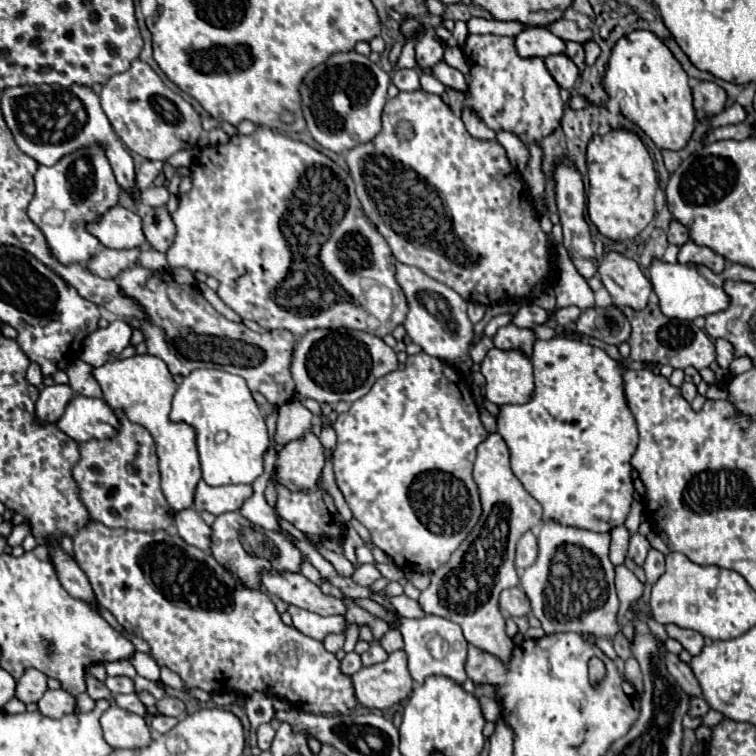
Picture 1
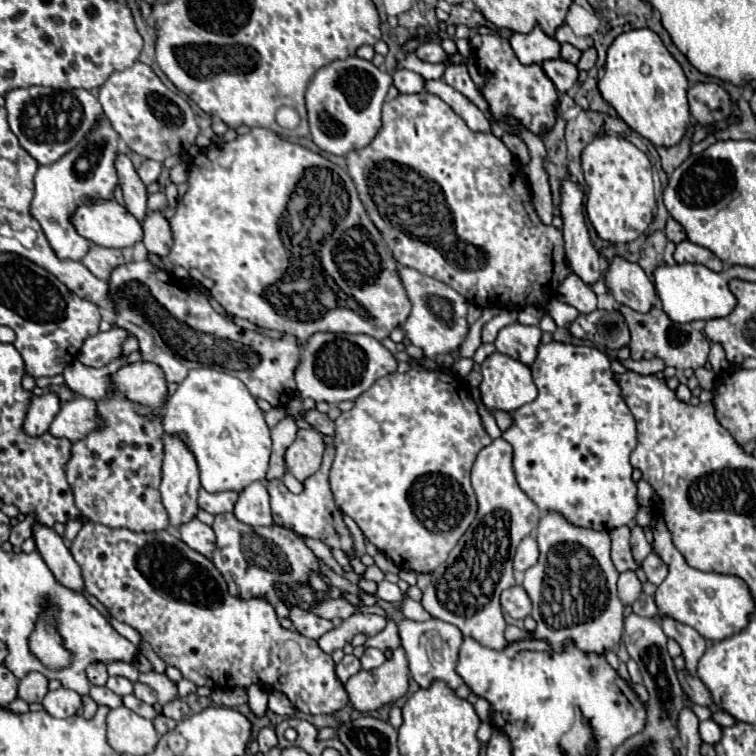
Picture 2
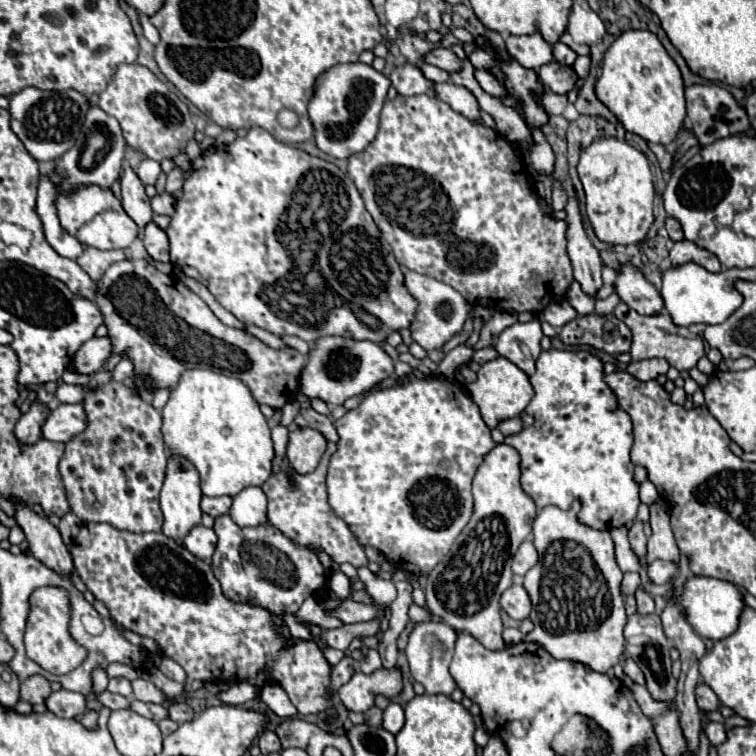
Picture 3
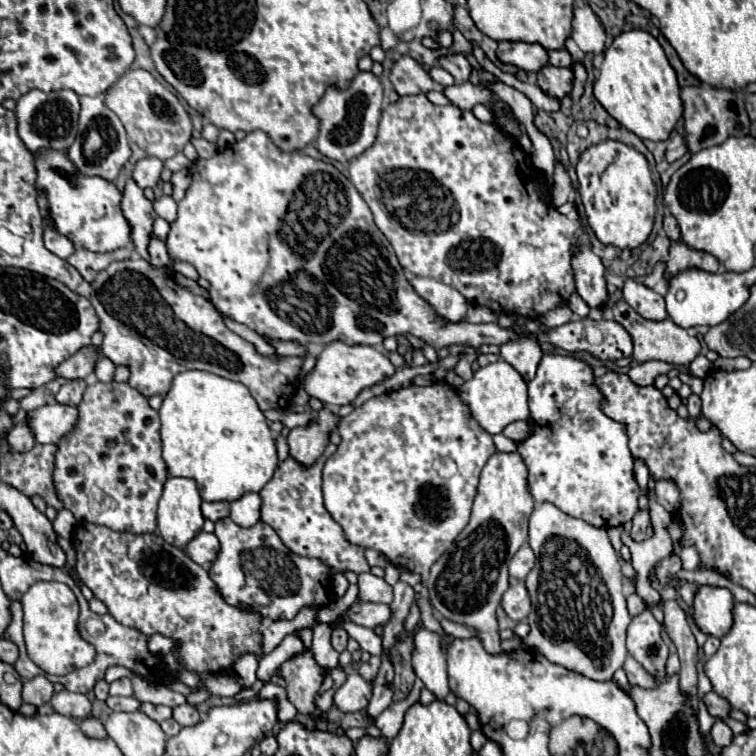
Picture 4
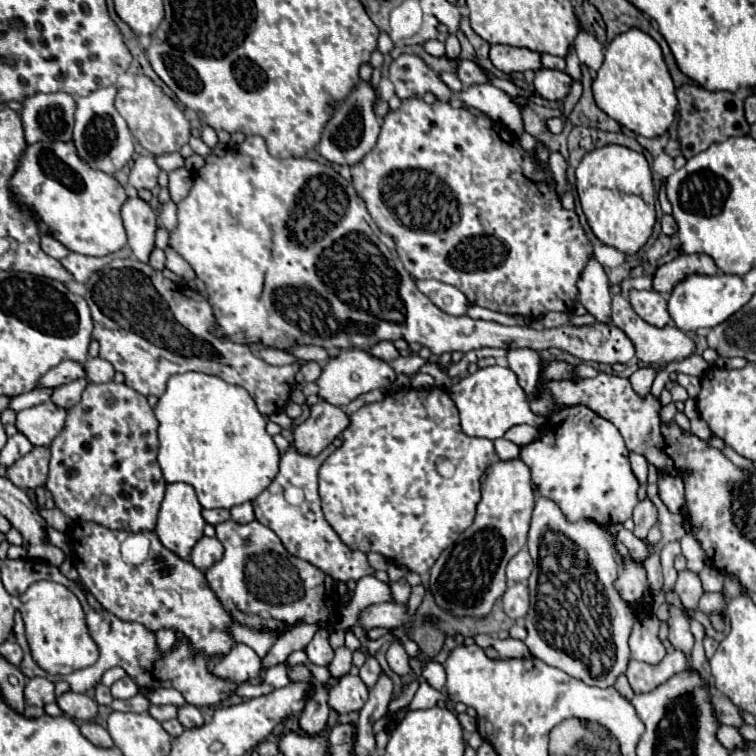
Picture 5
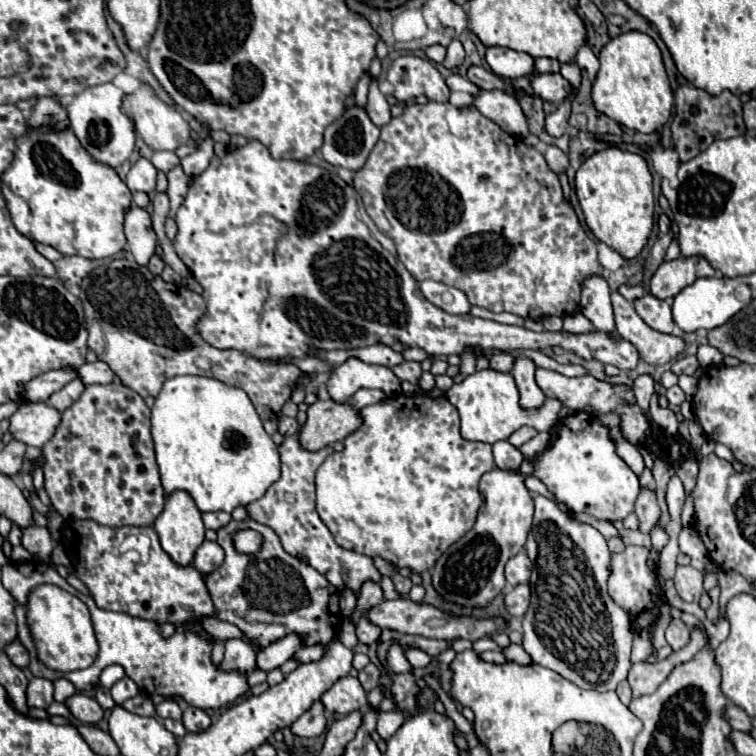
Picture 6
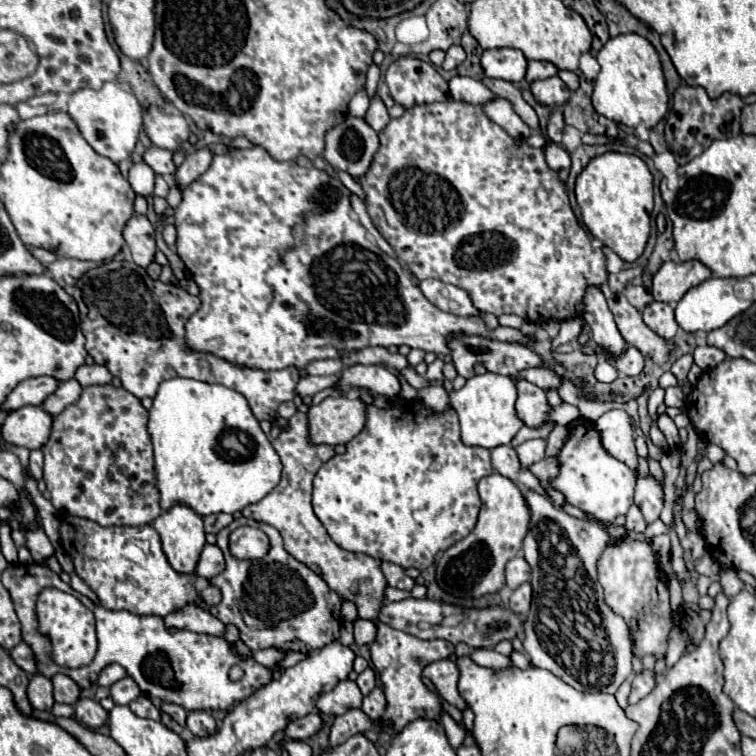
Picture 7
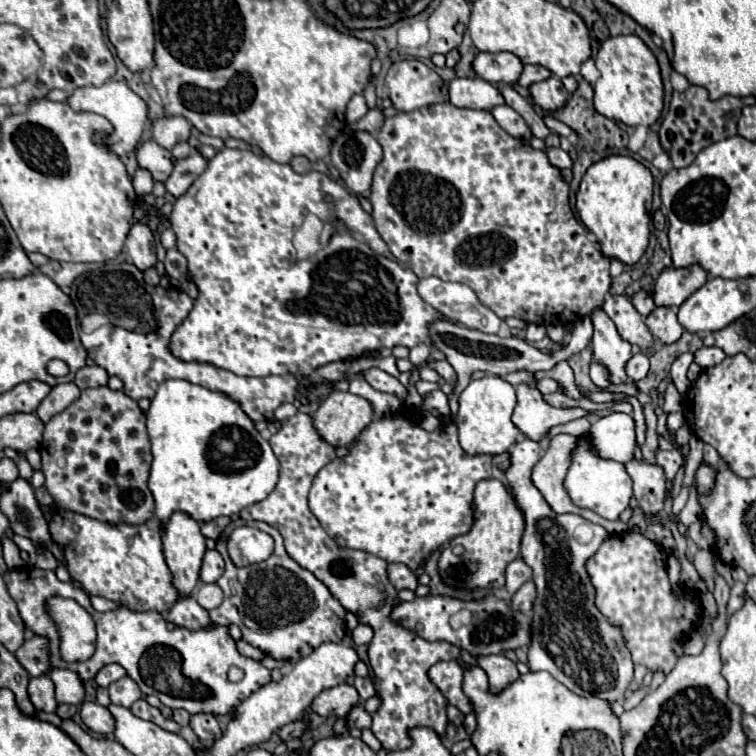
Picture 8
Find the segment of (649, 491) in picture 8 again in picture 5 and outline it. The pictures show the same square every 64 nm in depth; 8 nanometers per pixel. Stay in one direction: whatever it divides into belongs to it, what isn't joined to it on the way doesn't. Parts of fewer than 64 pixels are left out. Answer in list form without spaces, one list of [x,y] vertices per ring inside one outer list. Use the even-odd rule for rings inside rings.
[[[650,500],[638,502],[638,506],[634,508],[634,518],[632,518],[634,520],[634,536],[644,540],[648,530],[656,524],[656,516],[658,516],[656,506]]]

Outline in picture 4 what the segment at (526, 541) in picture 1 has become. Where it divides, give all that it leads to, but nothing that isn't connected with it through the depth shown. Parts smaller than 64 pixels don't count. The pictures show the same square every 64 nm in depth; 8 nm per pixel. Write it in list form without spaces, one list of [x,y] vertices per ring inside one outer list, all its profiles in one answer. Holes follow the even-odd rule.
[[[524,544],[512,558],[510,562],[510,576],[512,578],[520,578],[524,580],[526,574],[532,570],[532,566],[536,564],[536,556],[532,552],[532,548],[528,544]]]

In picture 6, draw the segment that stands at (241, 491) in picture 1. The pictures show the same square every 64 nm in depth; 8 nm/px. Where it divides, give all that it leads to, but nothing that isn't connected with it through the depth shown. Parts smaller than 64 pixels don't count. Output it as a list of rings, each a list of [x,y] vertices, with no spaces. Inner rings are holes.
[[[204,512],[202,514],[202,520],[204,520],[204,526],[206,528],[212,528],[212,530],[218,530],[222,528],[224,524],[228,524],[232,520],[232,516],[228,512]]]

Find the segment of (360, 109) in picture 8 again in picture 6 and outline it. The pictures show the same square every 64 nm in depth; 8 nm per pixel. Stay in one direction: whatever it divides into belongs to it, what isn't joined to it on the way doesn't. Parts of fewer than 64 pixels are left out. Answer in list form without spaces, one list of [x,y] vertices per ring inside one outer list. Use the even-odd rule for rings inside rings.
[[[362,76],[358,86],[356,86],[356,92],[354,92],[354,100],[356,104],[364,106],[366,104],[366,96],[368,96],[368,84],[370,84],[370,78],[368,76]]]

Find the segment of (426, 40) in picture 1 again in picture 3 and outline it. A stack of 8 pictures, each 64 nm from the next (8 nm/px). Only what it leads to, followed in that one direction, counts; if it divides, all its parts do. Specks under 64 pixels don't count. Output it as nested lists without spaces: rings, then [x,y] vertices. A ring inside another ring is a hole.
[[[434,48],[434,50],[430,50],[424,56],[424,62],[430,62],[430,64],[434,64],[434,66],[446,70],[446,72],[456,72],[462,66],[460,60],[456,58],[456,54],[452,50],[448,50],[448,48]]]

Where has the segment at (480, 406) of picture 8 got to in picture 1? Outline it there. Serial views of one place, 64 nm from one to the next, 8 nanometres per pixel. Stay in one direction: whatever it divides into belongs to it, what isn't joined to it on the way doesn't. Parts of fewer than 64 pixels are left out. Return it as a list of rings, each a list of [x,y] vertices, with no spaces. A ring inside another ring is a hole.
[[[492,348],[482,360],[486,398],[498,406],[522,404],[532,394],[532,360],[520,350]]]

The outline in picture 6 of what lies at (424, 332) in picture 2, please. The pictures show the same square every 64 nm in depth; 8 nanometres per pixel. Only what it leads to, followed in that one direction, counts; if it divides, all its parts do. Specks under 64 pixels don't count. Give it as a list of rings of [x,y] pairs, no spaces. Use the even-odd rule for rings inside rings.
[[[424,280],[420,282],[420,290],[434,306],[442,308],[448,314],[468,314],[470,312],[470,302],[466,294],[454,286],[448,286],[436,280]]]

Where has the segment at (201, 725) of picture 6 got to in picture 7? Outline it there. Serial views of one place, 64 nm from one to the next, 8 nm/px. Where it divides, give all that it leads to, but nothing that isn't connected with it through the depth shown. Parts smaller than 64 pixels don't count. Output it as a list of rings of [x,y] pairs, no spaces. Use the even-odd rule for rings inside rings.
[[[192,710],[192,712],[188,712],[186,728],[188,728],[194,736],[210,736],[212,732],[216,732],[216,722],[214,722],[214,718],[210,716],[210,712]]]

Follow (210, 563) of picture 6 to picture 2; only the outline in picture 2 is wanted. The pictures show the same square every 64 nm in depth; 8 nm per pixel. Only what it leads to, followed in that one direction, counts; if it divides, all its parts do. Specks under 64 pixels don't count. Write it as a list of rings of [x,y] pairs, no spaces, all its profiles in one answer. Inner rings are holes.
[[[192,518],[190,522],[180,524],[180,538],[190,548],[194,548],[196,552],[200,552],[204,556],[212,554],[212,548],[214,548],[214,542],[216,542],[216,536],[214,536],[212,528],[202,524],[198,518]]]

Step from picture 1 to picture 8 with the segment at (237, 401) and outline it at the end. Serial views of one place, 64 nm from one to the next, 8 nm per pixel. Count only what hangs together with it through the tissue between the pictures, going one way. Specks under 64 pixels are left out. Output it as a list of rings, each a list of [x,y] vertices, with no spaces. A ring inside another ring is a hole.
[[[166,380],[156,390],[146,416],[154,456],[148,486],[154,494],[156,520],[160,528],[164,520],[168,520],[168,516],[176,510],[190,514],[198,522],[238,514],[246,506],[264,500],[276,488],[280,470],[278,458],[274,456],[268,440],[260,436],[254,422],[242,410],[240,402],[232,400],[228,394],[192,384],[188,380]]]

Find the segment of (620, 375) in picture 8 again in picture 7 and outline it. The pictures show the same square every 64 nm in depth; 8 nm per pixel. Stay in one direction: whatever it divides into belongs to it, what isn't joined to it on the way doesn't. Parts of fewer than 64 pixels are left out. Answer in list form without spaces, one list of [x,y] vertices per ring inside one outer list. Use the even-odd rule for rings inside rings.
[[[588,286],[584,294],[584,320],[592,328],[592,340],[598,346],[606,348],[614,356],[624,352],[626,342],[616,328],[614,316],[606,304],[606,296],[600,286]]]

